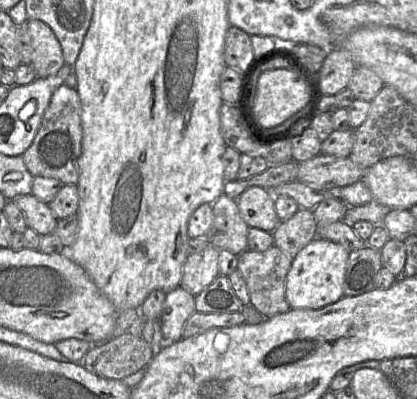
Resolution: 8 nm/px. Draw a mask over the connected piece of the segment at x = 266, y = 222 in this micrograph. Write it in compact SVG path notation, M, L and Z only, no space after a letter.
M260 186L248 187L237 199L240 214L249 227L273 232L279 224L273 193Z

